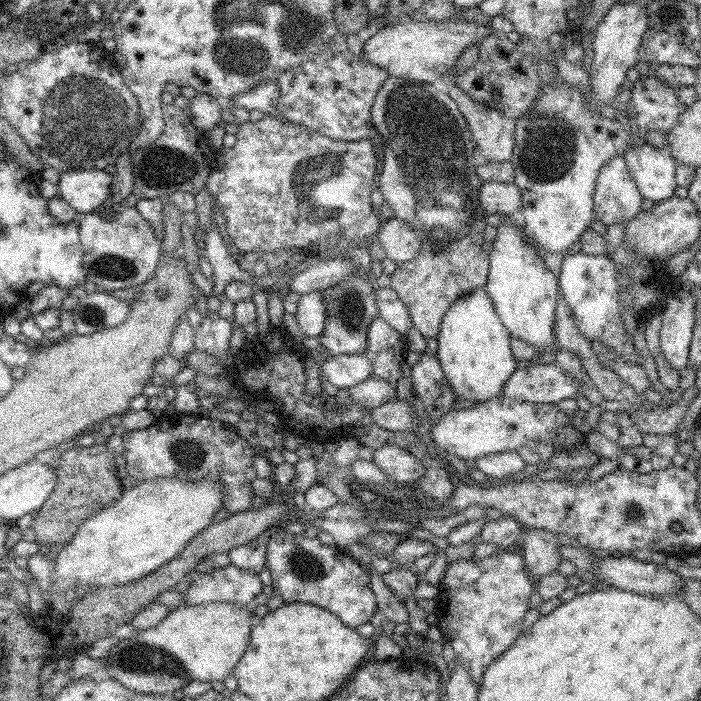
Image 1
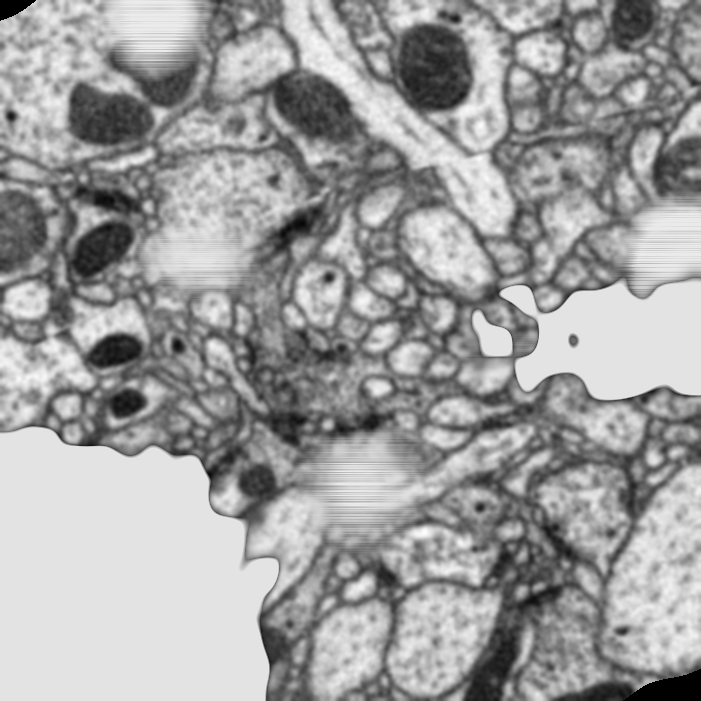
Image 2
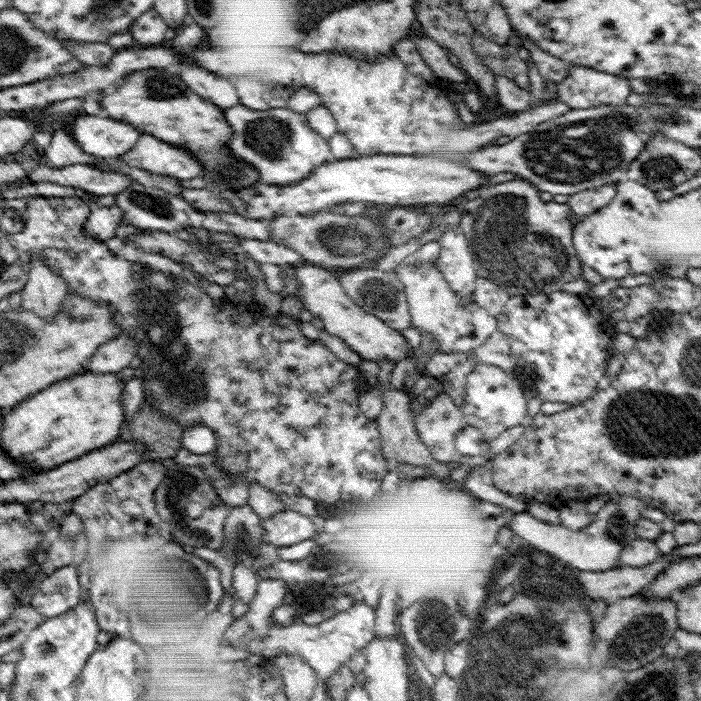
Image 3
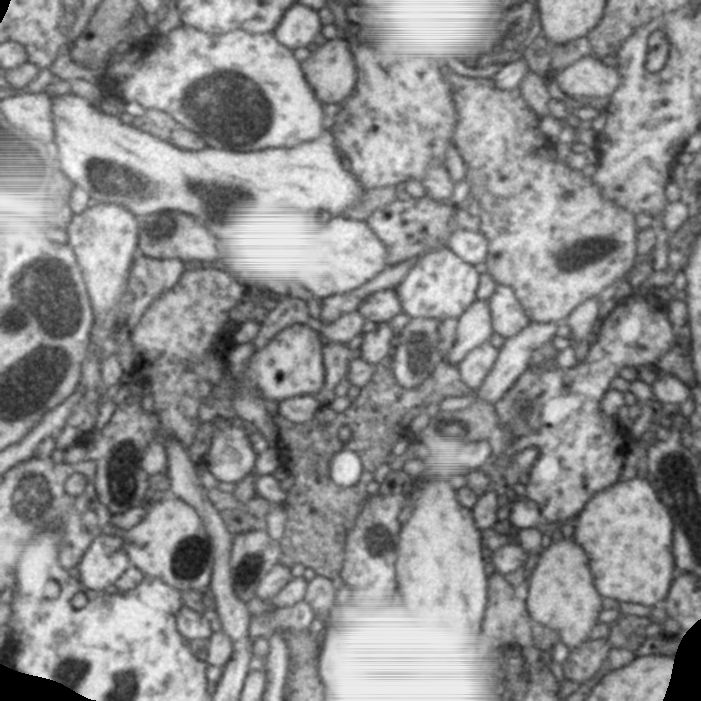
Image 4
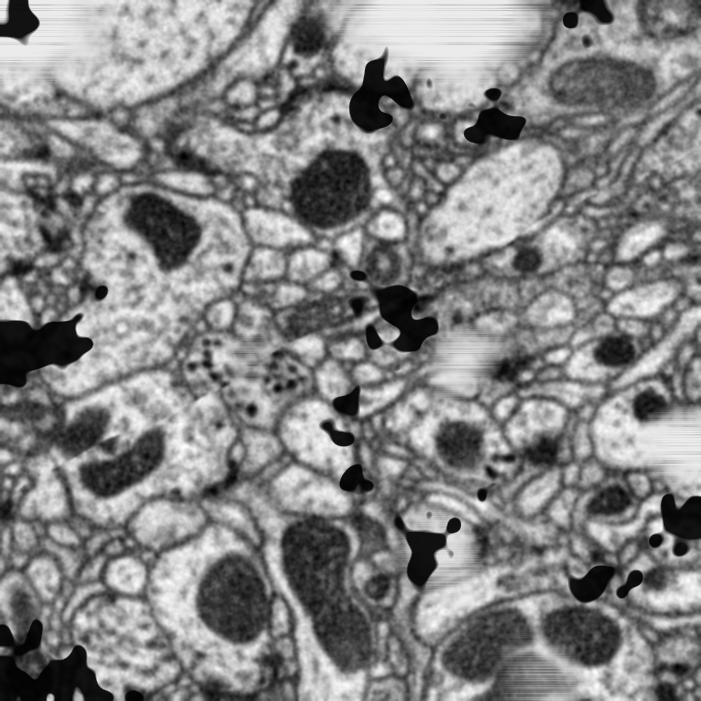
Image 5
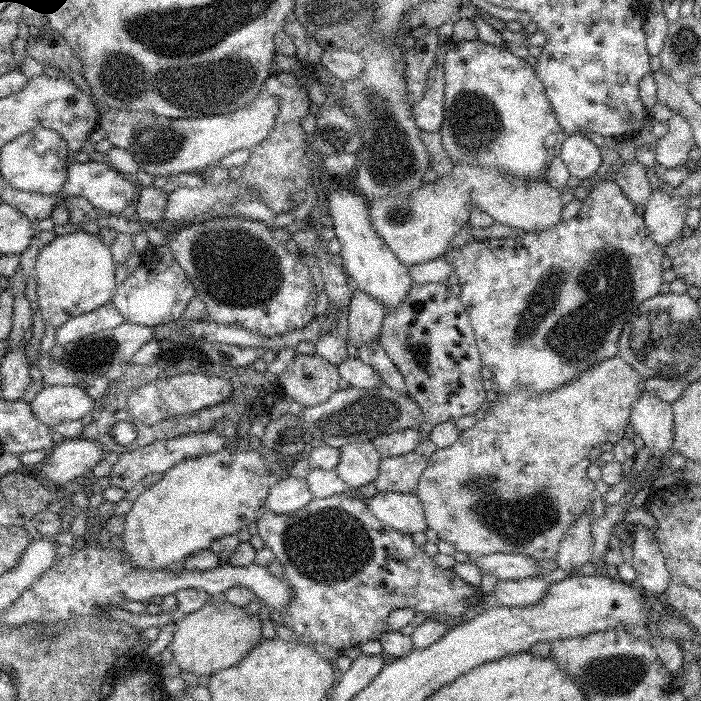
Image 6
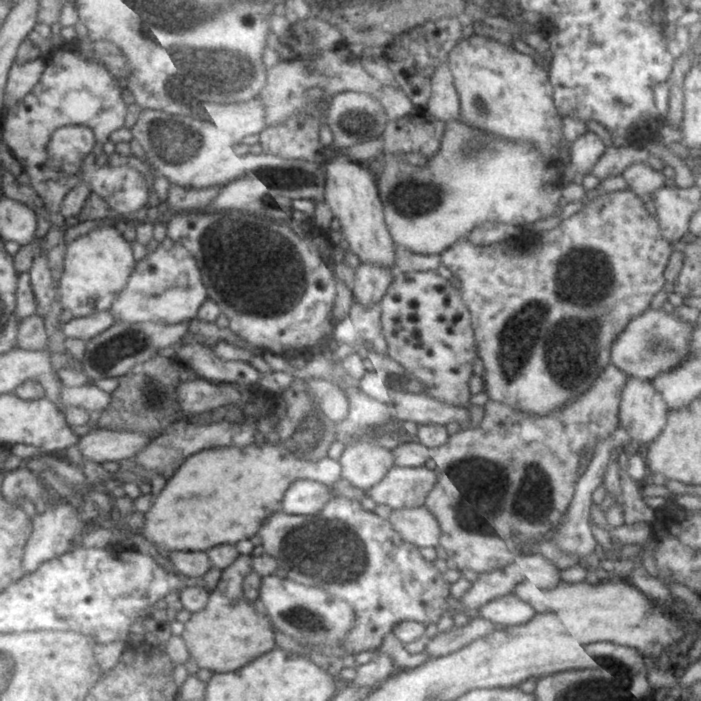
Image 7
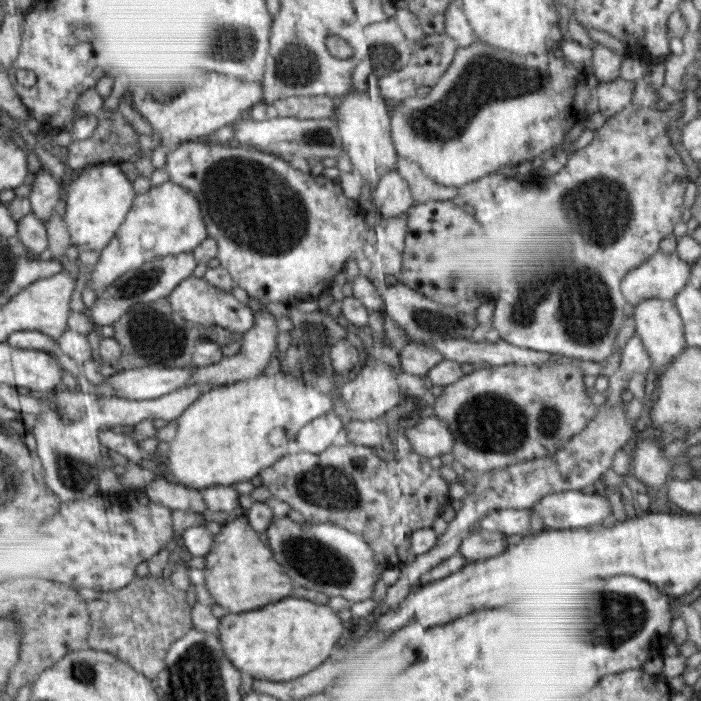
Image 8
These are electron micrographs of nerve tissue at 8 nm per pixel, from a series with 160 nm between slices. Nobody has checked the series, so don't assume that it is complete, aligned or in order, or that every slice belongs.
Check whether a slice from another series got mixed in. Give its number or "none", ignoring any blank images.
3

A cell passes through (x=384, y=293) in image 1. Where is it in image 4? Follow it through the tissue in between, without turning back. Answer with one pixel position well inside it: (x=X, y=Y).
(x=344, y=330)

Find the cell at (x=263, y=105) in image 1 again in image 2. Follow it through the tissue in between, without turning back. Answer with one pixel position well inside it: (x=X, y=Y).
(x=117, y=165)

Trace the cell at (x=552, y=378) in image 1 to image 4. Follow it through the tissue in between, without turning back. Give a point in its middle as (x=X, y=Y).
(x=471, y=247)

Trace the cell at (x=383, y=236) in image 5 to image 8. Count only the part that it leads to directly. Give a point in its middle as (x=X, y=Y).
(x=317, y=436)

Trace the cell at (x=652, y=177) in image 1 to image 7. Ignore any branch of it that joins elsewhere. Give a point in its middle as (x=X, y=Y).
(x=584, y=151)

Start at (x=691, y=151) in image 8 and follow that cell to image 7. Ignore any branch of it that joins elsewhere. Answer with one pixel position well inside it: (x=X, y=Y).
(x=675, y=207)

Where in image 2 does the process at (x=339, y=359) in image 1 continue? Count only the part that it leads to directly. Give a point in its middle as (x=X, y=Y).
(x=381, y=338)

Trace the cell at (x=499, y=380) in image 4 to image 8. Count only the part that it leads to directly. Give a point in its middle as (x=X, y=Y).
(x=430, y=438)

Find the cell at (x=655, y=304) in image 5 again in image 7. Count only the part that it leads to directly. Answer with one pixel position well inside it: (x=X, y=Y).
(x=89, y=397)

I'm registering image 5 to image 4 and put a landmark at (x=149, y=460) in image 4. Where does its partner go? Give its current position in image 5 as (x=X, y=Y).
(x=576, y=486)

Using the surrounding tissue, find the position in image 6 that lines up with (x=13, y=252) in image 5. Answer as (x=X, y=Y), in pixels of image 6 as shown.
(x=656, y=504)

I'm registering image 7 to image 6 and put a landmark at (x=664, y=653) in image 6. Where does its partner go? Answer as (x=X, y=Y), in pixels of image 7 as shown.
(x=646, y=661)

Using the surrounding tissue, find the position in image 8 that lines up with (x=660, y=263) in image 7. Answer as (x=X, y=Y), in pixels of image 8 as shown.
(x=678, y=197)

